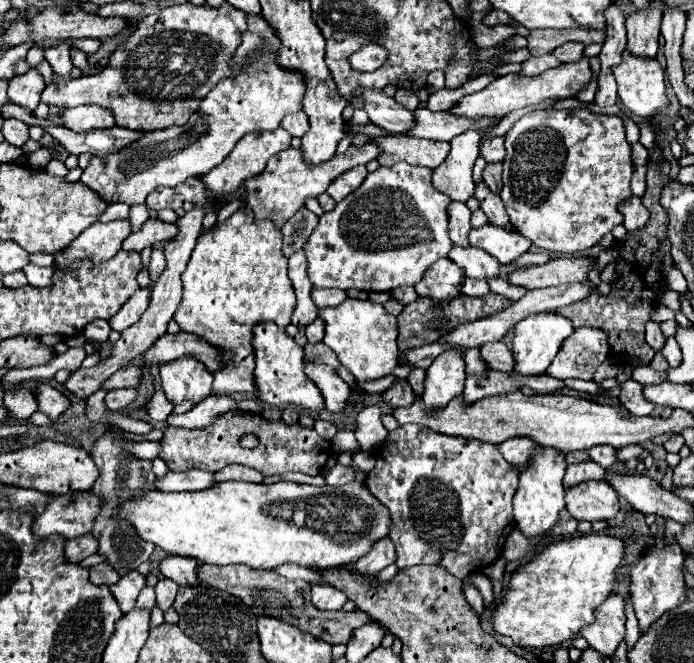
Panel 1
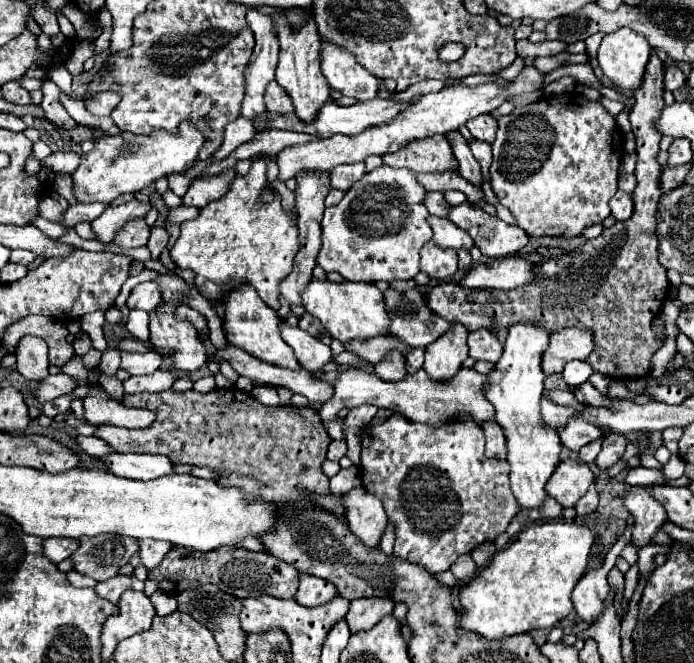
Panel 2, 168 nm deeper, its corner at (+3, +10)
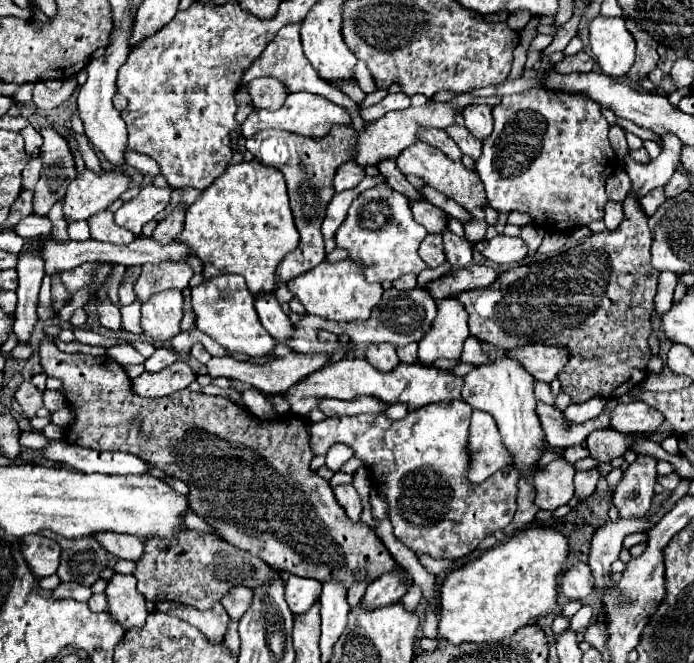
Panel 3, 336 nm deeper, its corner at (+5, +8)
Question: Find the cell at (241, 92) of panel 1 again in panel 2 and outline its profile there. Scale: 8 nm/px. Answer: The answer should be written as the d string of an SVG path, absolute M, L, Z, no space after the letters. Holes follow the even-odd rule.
M184 122L178 134L160 132L152 136L136 136L124 132L122 136L100 138L96 140L92 152L82 154L80 166L72 174L74 198L82 204L88 202L110 204L120 194L140 192L158 178L184 172L186 164L196 158L200 146L204 146L204 136L194 126L190 126L190 122Z

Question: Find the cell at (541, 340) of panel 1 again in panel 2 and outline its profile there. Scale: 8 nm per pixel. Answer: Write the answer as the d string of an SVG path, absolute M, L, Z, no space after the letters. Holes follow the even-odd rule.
M514 324L504 342L504 352L494 364L494 370L486 376L484 392L488 402L496 410L496 422L504 430L510 484L516 500L522 508L536 508L546 498L546 482L560 462L560 438L558 432L544 424L540 416L540 398L544 390L544 372L540 370L540 352L546 350L550 334L536 324Z

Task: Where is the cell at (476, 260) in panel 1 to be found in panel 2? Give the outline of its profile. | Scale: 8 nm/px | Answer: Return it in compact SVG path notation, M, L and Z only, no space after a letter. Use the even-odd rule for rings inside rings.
M428 216L426 218L428 224L432 226L432 232L434 232L434 242L440 246L440 248L452 248L452 250L470 250L472 248L472 238L468 236L466 230L458 228L452 220L448 218L438 218L438 216Z

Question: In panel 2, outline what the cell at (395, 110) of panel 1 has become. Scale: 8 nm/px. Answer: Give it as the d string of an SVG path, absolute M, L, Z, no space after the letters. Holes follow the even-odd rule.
M320 38L320 68L332 90L354 96L358 102L376 98L378 78L360 66L354 54L324 38Z

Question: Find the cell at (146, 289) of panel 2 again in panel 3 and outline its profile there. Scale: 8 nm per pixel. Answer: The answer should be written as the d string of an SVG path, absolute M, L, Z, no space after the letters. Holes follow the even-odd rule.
M166 262L166 264L144 264L142 274L138 276L134 284L134 294L138 302L150 300L150 296L162 292L162 290L184 290L192 278L192 268L178 262Z

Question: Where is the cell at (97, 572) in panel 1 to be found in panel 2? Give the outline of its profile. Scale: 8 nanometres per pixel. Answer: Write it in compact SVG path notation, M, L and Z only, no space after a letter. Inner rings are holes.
M70 570L66 576L68 576L68 582L72 586L76 586L76 588L94 588L98 584L94 578L88 578L84 574L76 574L74 570Z

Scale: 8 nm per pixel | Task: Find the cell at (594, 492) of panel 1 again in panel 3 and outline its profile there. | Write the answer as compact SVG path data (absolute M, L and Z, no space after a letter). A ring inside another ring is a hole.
M554 460L540 468L532 478L536 488L536 506L540 510L556 510L574 498L574 466L566 460Z

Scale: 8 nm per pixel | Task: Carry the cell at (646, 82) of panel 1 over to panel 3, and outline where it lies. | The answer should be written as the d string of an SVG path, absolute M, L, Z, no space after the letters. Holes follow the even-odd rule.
M594 18L590 46L602 72L612 78L624 78L636 60L634 36L626 30L624 18Z

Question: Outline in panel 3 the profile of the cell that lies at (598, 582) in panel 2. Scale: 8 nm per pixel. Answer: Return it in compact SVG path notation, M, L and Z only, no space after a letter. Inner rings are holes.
M576 564L564 572L560 590L568 600L586 600L594 592L594 576L588 564Z

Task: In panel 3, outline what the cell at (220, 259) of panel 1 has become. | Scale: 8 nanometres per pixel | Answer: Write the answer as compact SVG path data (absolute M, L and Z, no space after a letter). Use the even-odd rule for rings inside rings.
M260 160L240 162L236 166L228 166L218 180L186 210L184 230L176 238L186 244L194 256L198 256L204 264L204 278L214 278L222 274L240 274L246 278L248 290L252 296L274 292L276 290L276 268L284 260L284 256L298 246L298 230L294 226L294 218L288 204L286 182L284 176L276 168L266 168Z

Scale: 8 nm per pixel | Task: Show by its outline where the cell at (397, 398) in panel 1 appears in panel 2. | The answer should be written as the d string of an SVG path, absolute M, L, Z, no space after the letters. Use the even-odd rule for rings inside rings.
M390 350L378 364L374 364L374 372L386 382L398 382L406 376L404 356L398 350Z

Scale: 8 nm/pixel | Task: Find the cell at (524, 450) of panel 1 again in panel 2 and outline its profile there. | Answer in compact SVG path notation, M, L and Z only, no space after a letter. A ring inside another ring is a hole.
M484 422L482 424L484 436L486 436L486 456L488 458L506 458L504 450L504 434L500 432L500 426L496 422Z

